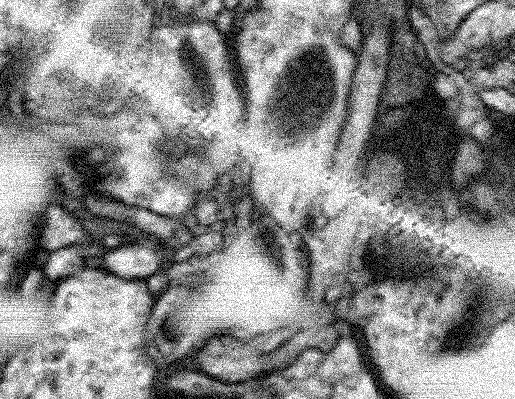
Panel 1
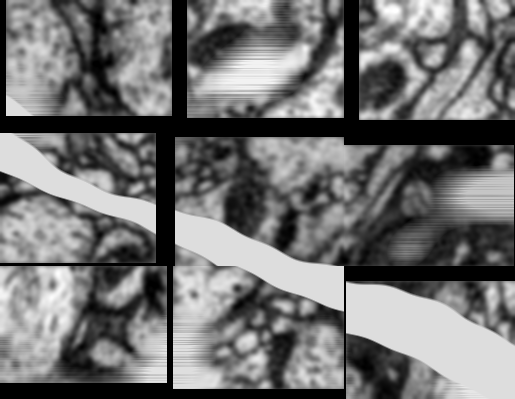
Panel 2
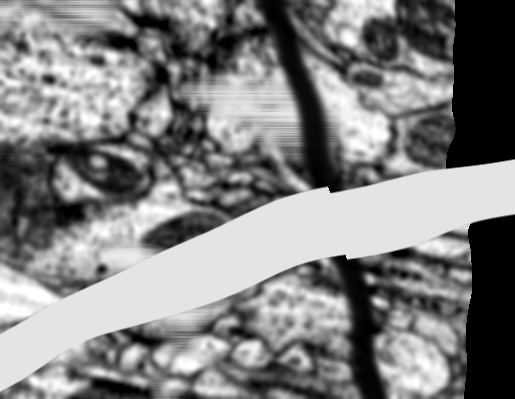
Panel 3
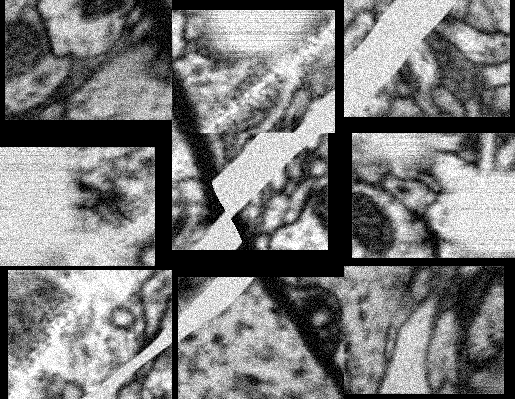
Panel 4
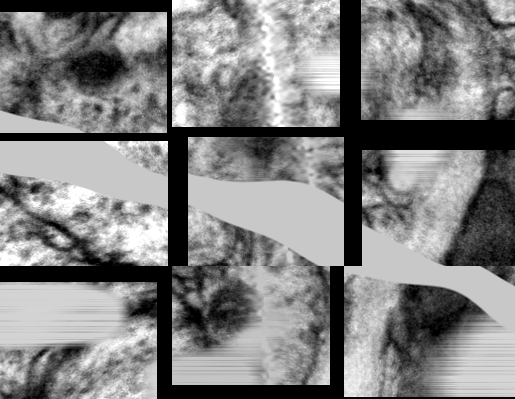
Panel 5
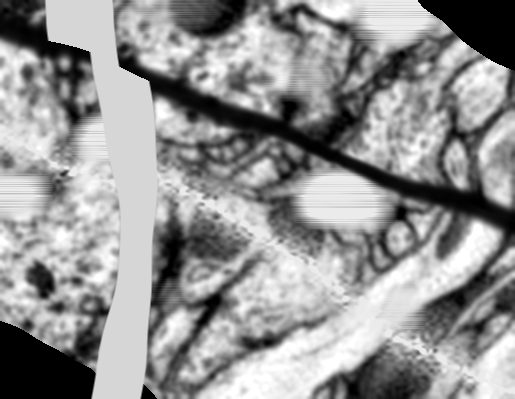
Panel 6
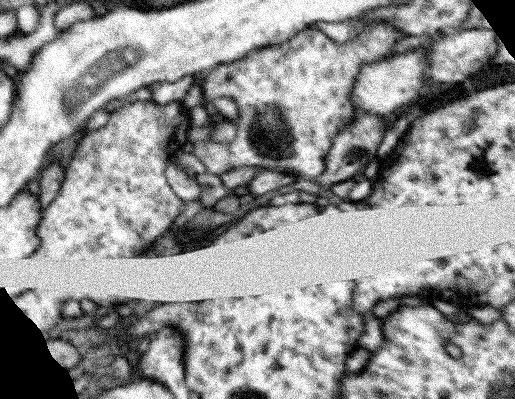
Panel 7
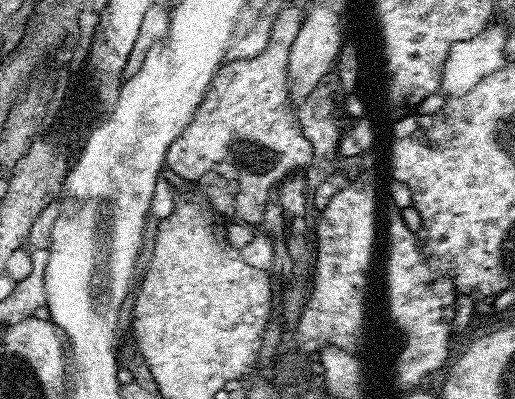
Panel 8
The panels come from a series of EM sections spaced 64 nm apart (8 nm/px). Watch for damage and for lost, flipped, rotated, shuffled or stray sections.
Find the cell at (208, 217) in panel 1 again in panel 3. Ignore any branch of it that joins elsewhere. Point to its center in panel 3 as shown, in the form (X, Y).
(216, 160)

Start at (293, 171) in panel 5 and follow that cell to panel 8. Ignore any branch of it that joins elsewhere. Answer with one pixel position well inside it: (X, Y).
(296, 245)

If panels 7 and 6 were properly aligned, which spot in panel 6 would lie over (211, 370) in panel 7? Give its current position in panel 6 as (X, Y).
(275, 43)

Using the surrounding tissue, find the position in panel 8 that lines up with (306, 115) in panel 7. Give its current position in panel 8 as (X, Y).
(257, 118)

